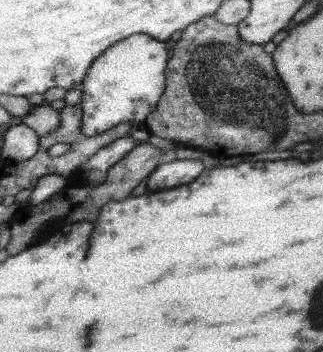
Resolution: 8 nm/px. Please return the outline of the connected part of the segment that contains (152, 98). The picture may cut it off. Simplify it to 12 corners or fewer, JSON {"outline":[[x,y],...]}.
{"outline":[[114,42],[81,83],[82,135],[144,124],[165,86],[167,46]]}

